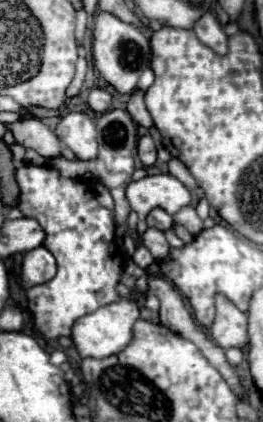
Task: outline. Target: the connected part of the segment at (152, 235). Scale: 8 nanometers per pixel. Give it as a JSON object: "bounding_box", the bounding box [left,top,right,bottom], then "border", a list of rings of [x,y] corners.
{"bounding_box":[143,228,169,260],"border":[[[147,228],[145,234],[143,234],[143,246],[149,248],[149,252],[159,260],[159,258],[165,258],[169,254],[169,242],[165,240],[163,232],[161,230],[153,230],[153,228]]]}

